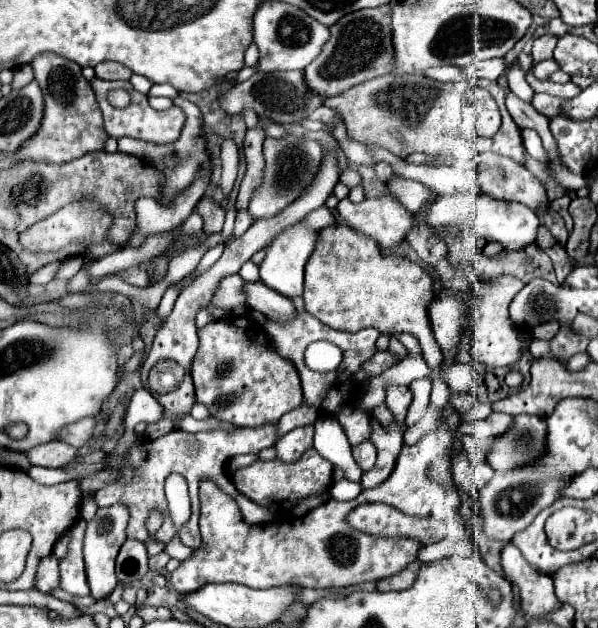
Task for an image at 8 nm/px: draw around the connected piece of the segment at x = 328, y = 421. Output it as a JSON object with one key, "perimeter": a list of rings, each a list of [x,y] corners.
{"perimeter":[[[321,416],[315,422],[315,444],[313,446],[325,460],[341,468],[345,472],[345,478],[355,480],[355,482],[361,480],[361,468],[353,460],[351,444],[337,420],[329,416]]]}

